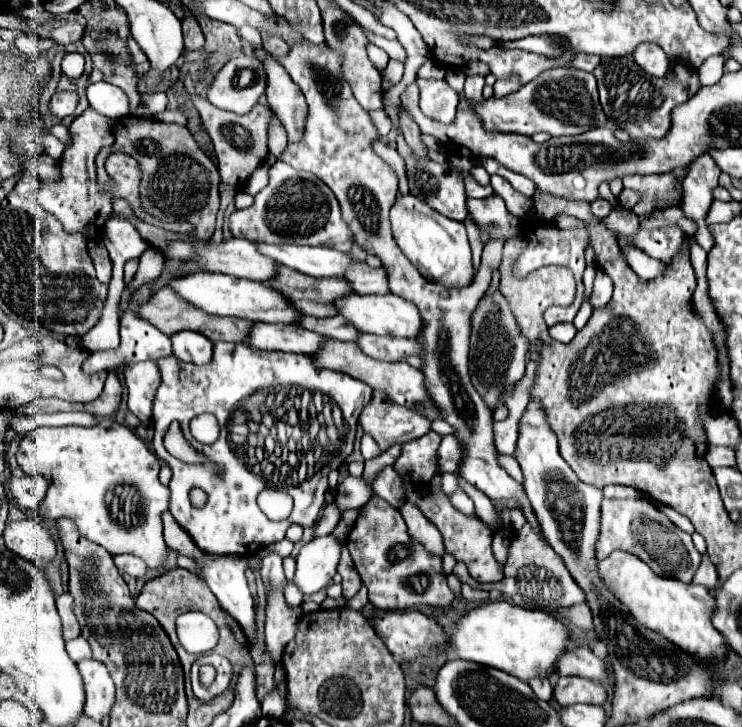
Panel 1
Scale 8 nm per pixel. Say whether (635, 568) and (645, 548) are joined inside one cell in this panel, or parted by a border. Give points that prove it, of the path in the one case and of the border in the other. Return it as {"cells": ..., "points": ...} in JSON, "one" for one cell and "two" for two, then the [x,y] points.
{"cells":"two","points":[[599,561],[605,560],[612,552],[625,550],[639,556],[660,576],[677,578],[687,583],[693,581]]}

